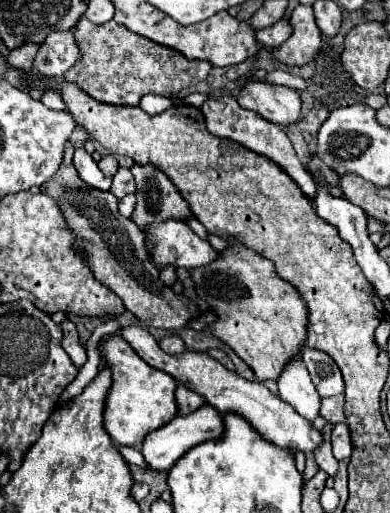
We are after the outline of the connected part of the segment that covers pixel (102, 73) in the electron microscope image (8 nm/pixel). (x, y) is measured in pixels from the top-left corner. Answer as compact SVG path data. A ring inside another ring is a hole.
M81 18L75 26L75 40L79 42L83 62L73 66L65 74L65 80L79 84L91 98L105 104L139 106L139 100L145 94L169 98L181 88L189 88L205 80L213 68L207 60L189 60L169 46L137 36L115 20L95 26L93 22L87 22L87 18Z

